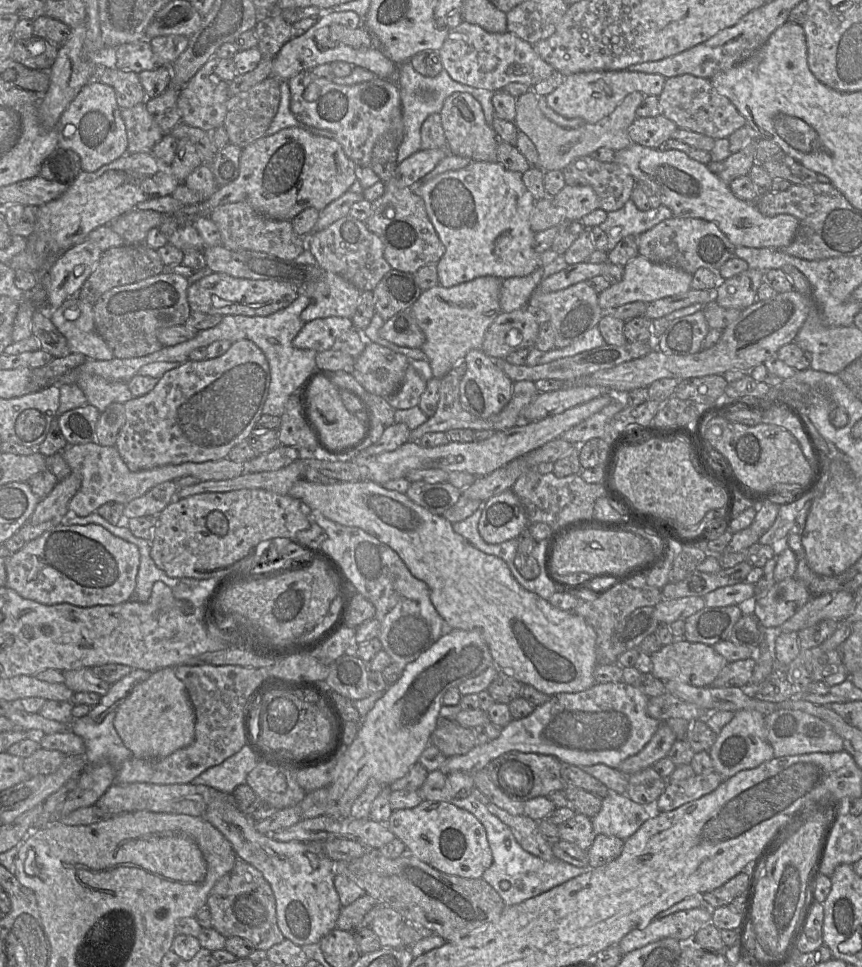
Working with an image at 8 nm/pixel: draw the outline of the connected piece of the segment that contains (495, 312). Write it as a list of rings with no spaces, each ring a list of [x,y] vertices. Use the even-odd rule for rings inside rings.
[[[483,276],[450,288],[437,285],[422,291],[410,308],[426,340],[421,347],[430,363],[433,378],[442,379],[469,351],[481,349],[488,327],[502,312],[500,289],[502,279]]]

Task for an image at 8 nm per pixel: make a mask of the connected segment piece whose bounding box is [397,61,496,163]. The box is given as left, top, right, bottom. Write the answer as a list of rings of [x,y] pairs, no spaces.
[[[408,62],[398,66],[398,88],[402,104],[402,116],[404,124],[404,138],[398,148],[397,161],[401,163],[412,154],[421,149],[421,126],[428,116],[434,113],[440,113],[443,103],[447,97],[455,92],[465,92],[471,94],[481,105],[485,121],[492,126],[493,119],[496,116],[492,103],[492,97],[495,91],[478,89],[454,81],[449,74],[443,70],[435,77],[423,76],[414,70]]]

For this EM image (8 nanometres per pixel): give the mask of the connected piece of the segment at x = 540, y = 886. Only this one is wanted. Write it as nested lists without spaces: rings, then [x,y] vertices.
[[[471,794],[466,798],[452,798],[450,803],[470,812],[484,826],[493,861],[481,878],[499,894],[505,906],[516,905],[540,895],[590,869],[576,867],[558,859],[545,861],[525,851],[516,841],[510,828],[491,814],[485,805]]]

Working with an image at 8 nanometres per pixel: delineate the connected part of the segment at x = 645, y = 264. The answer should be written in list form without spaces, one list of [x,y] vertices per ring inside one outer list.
[[[638,255],[624,265],[623,279],[598,294],[598,303],[604,313],[627,303],[642,301],[650,303],[665,297],[688,292],[691,289],[692,274],[667,264],[653,262]]]

